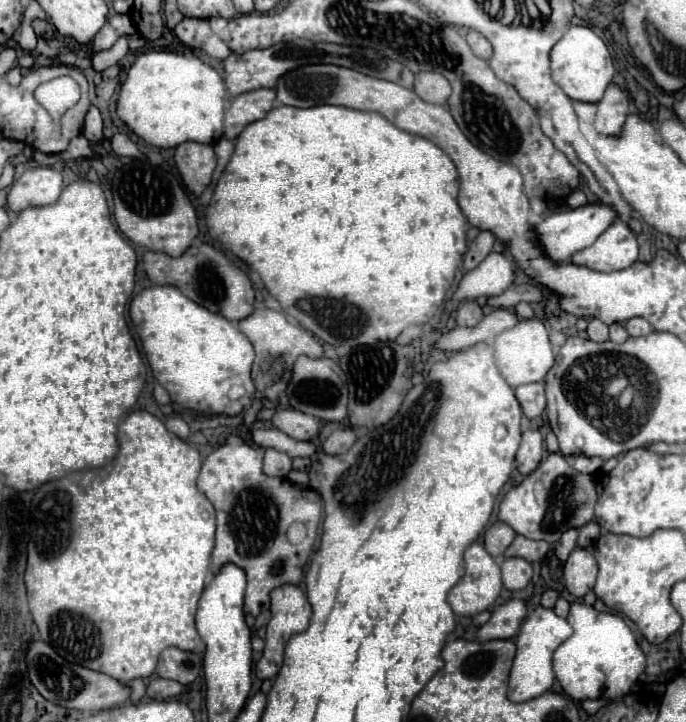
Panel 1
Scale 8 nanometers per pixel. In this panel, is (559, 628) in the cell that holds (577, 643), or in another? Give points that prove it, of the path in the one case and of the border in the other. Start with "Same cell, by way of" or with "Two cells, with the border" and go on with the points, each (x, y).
Two cells, with the border (556, 680), (553, 671), (554, 652), (562, 642), (568, 640), (573, 634), (573, 628), (570, 626), (567, 618)

